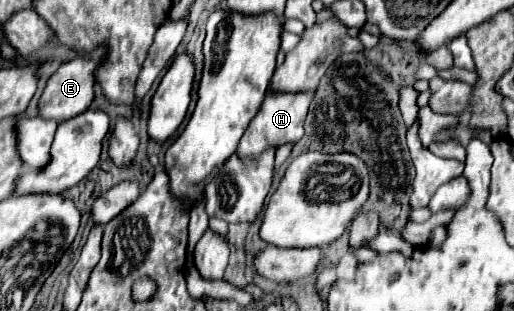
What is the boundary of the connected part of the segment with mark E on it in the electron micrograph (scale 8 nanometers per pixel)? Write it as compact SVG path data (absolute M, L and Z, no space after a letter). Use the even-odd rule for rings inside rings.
M79 56L71 62L65 62L57 68L57 72L47 80L45 90L39 98L39 114L53 122L65 122L81 112L85 112L93 100L93 60L89 56Z

